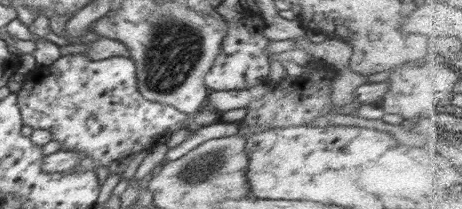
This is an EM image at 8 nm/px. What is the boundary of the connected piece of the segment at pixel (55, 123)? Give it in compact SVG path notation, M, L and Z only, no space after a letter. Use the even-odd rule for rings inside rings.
M70 54L68 56L60 56L57 61L54 61L49 66L41 66L38 69L30 71L25 75L25 79L21 89L16 93L16 101L19 102L20 116L23 117L23 125L29 125L33 129L49 129L51 131L51 139L59 141L60 149L63 151L79 151L84 153L84 160L77 164L72 170L67 172L81 172L81 171L96 171L97 167L105 167L109 169L109 173L118 173L121 175L130 161L141 151L150 152L156 143L154 142L155 135L165 133L165 131L173 131L180 123L184 123L190 114L183 113L172 107L171 105L163 105L161 103L153 103L144 99L138 90L136 78L136 65L135 62L129 57L109 57L101 61L93 61L85 54Z

